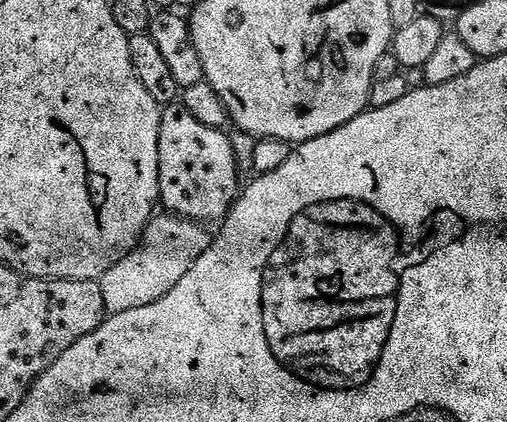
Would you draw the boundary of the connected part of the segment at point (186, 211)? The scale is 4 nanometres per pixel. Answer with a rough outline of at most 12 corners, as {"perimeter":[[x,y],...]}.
{"perimeter":[[183,105],[161,110],[165,212],[208,225],[238,194],[236,151]]}

